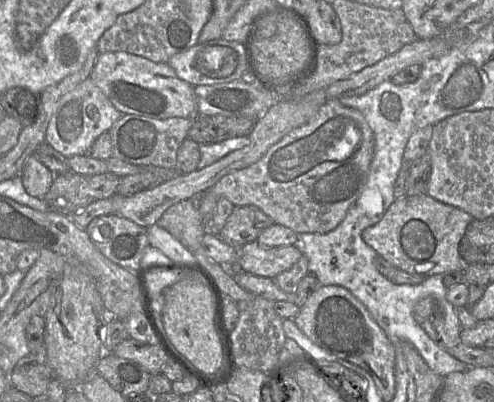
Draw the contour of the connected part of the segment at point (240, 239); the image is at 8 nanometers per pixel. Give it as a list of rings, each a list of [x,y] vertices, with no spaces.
[[[254,205],[235,206],[228,217],[220,237],[233,247],[257,240],[260,233],[274,221]]]

